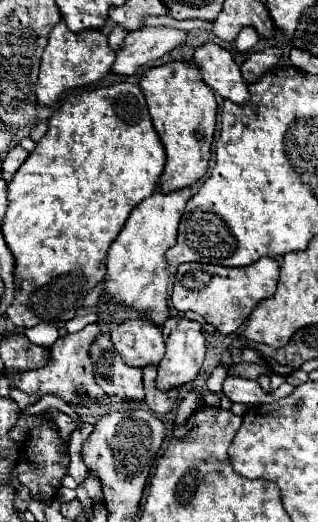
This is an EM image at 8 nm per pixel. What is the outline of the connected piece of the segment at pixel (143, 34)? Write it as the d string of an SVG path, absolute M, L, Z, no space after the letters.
M145 26L131 30L121 48L117 50L117 60L113 64L115 74L135 74L141 66L177 48L187 38L185 30L167 26Z

